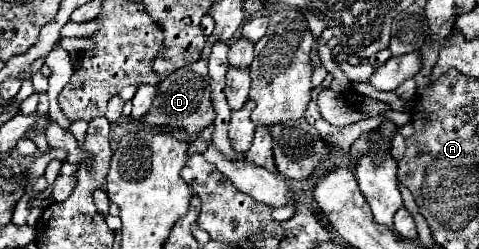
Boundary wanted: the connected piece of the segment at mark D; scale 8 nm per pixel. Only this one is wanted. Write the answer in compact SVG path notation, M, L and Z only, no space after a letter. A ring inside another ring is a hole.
M199 58L197 62L173 72L159 84L159 92L153 100L153 108L143 116L147 124L167 126L167 128L185 128L189 134L197 134L201 128L215 120L211 94L201 94L201 82L207 80L207 60Z

